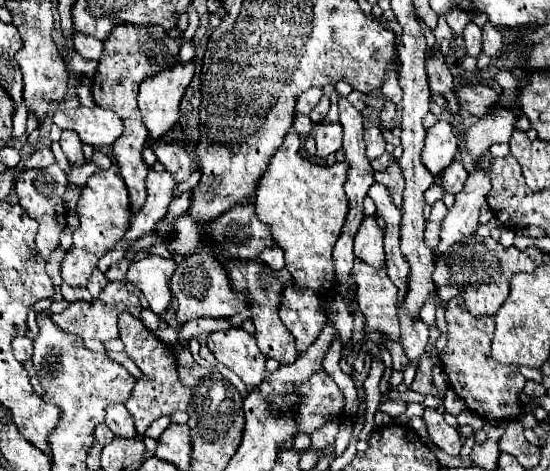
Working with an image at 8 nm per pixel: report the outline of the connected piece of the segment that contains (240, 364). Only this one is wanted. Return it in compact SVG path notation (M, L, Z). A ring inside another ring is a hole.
M242 327L216 331L208 335L206 345L216 361L232 369L248 389L254 389L264 381L266 357L258 351L254 335L246 333Z

